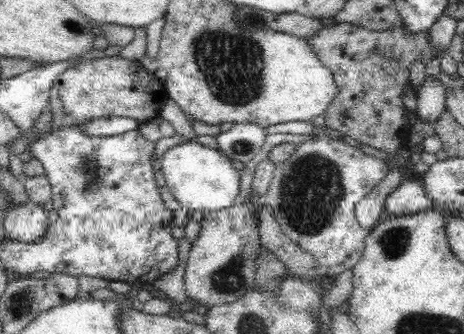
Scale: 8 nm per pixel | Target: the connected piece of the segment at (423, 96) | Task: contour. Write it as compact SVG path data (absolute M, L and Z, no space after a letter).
M427 75L417 95L417 114L419 122L434 122L445 111L445 87Z

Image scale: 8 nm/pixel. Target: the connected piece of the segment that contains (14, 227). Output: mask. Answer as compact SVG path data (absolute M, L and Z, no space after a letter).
M31 201L10 209L3 224L9 240L24 243L39 242L49 228L47 212Z

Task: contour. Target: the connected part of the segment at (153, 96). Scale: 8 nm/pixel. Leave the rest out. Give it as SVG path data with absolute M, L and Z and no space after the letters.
M108 56L77 62L60 72L53 82L54 93L58 94L66 114L74 118L75 124L126 116L144 122L158 116L169 96L164 82L149 72L139 62L122 56Z

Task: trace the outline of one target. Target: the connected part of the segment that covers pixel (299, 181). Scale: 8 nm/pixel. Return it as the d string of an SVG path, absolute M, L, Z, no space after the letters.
M316 135L311 141L298 144L297 149L284 162L276 164L275 174L265 194L265 200L282 233L302 251L311 254L324 275L335 277L346 270L352 270L364 254L365 239L369 231L364 230L356 221L355 205L391 170L392 165L379 157L366 155L356 147L344 144L328 135Z

